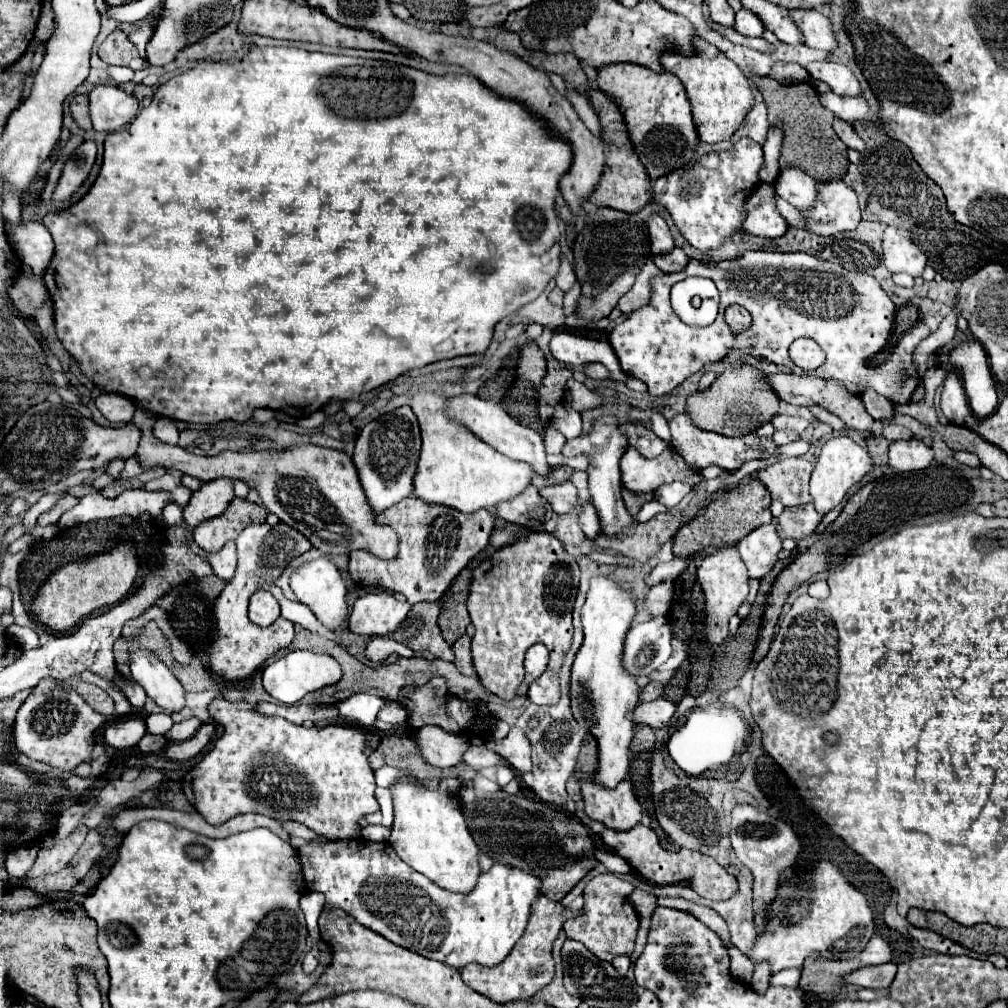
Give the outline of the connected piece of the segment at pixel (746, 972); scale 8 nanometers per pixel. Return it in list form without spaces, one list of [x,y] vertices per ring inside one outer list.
[[[733,954],[731,956],[731,974],[735,978],[739,978],[741,974],[741,980],[747,984],[751,980],[751,974],[753,974],[753,966],[751,962],[747,960],[747,956],[741,956],[741,954]]]

